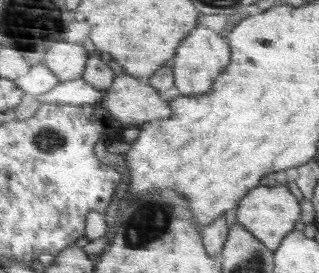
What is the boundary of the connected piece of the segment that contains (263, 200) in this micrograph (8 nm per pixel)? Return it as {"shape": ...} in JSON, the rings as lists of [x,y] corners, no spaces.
{"shape":[[[259,185],[250,190],[236,208],[236,223],[249,230],[255,238],[261,240],[261,243],[273,253],[280,247],[280,243],[284,241],[288,233],[293,231],[297,219],[302,217],[299,201],[287,189],[287,185],[275,185],[274,187]]]}

